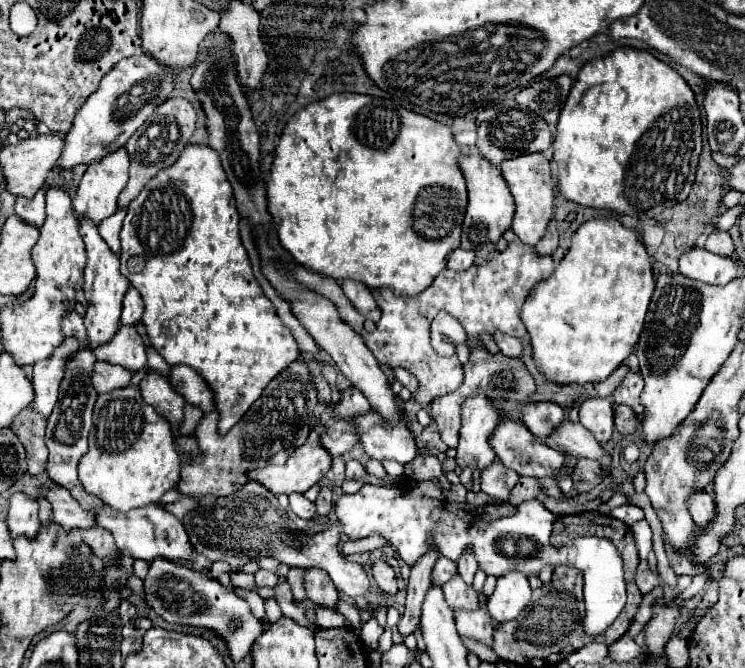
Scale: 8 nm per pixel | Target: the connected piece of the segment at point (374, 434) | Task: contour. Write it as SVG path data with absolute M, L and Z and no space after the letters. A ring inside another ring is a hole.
M376 411L352 417L350 421L358 427L360 443L372 459L392 459L406 465L416 457L416 443L410 431L404 427L388 427L384 421L380 421Z

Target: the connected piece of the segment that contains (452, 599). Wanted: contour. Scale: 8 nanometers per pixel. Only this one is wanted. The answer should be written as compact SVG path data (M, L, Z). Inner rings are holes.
M460 576L444 583L442 589L444 589L446 603L452 607L453 611L458 608L462 608L464 611L474 611L474 609L480 607L478 593L472 587L466 587L466 583Z

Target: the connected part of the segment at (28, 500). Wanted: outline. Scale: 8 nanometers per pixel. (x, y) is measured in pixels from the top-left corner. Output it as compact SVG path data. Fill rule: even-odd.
M22 491L14 493L10 497L10 509L8 509L6 523L8 523L12 537L20 537L20 535L34 537L40 527L38 501Z

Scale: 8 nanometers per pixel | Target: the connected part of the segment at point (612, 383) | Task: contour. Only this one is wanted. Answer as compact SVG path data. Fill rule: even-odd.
M622 363L608 379L604 379L604 381L598 381L596 385L594 385L594 389L596 389L596 393L600 395L600 397L610 397L612 393L614 393L614 389L622 383L622 379L624 379L624 375L628 373L628 367L626 367L626 363Z

